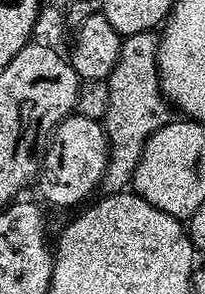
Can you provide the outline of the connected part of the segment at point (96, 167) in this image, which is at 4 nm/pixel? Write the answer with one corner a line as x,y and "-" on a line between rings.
72,113
58,123
58,128
50,137
50,146
46,148
46,155
42,158
42,169
38,173
36,187
42,190
43,197
52,206
77,208
91,198
89,195
93,191
99,190
102,174
109,160
110,146
101,122

